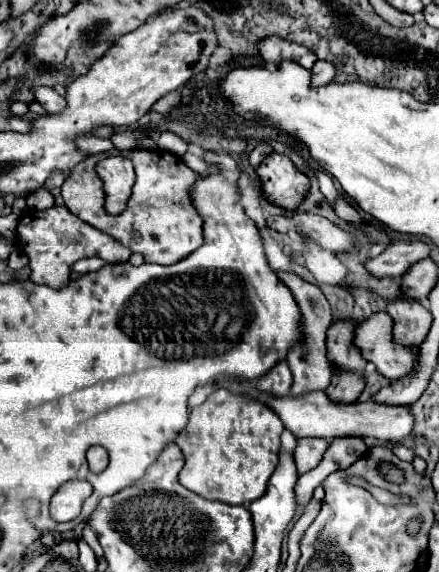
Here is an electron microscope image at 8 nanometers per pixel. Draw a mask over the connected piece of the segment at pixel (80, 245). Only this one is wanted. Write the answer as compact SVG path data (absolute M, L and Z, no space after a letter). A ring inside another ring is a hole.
M59 205L45 211L25 211L19 217L17 237L19 249L25 251L25 255L29 255L29 281L47 287L69 285L67 277L71 273L71 265L83 257L101 257L109 263L125 263L131 257L131 251L127 251L121 243L115 243L109 235L97 231L95 227L75 217L67 207Z

